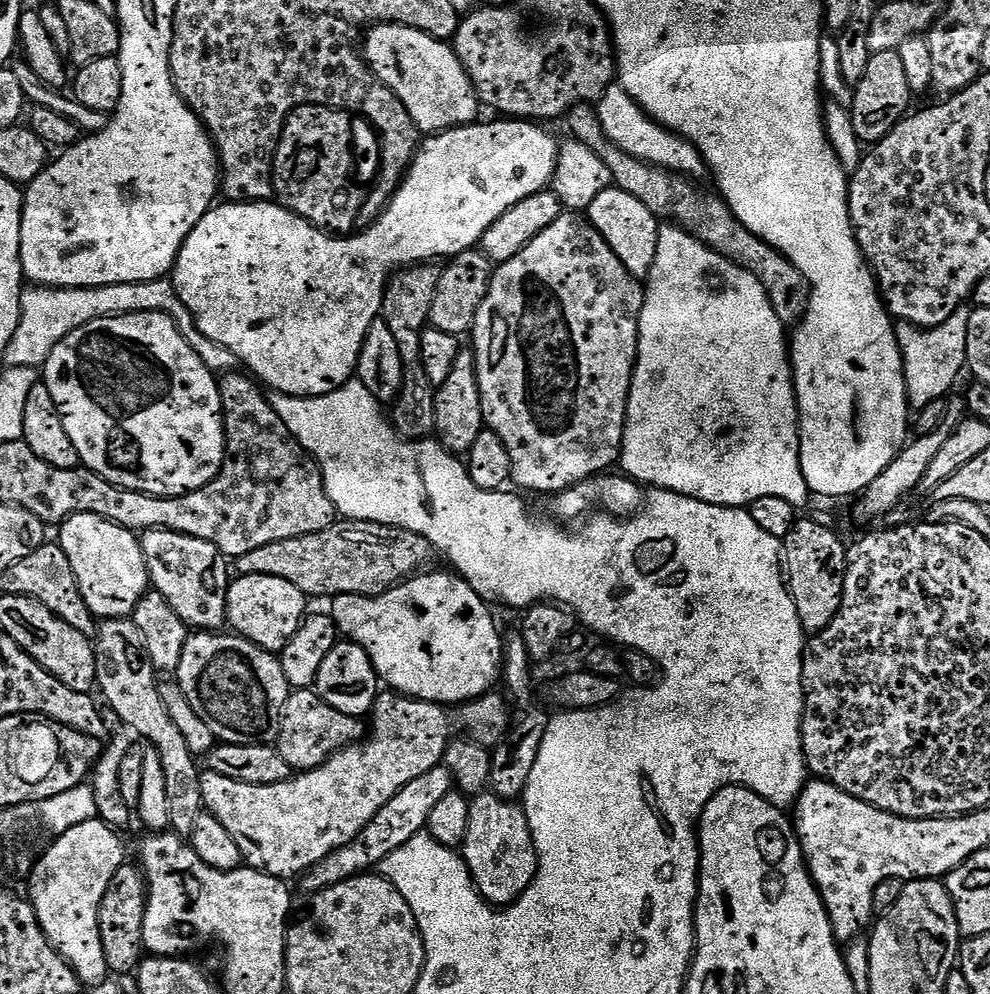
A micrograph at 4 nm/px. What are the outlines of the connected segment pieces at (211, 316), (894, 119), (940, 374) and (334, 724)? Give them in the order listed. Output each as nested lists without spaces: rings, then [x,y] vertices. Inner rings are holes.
[[[519,118],[492,119],[496,120],[490,121],[489,124],[483,124],[483,122],[466,124],[462,128],[450,128],[446,132],[437,132],[435,134],[429,135],[427,139],[425,139],[423,143],[419,145],[416,155],[412,157],[412,162],[408,165],[408,171],[404,179],[401,180],[399,188],[397,188],[395,192],[391,193],[389,200],[392,201],[385,206],[384,213],[382,213],[381,216],[378,217],[377,220],[374,221],[373,224],[361,234],[361,236],[356,236],[357,234],[329,234],[327,231],[325,231],[325,229],[316,228],[306,218],[302,218],[298,214],[294,214],[289,208],[284,207],[284,205],[279,202],[253,202],[250,204],[241,204],[239,202],[220,202],[209,208],[208,213],[206,213],[202,218],[202,222],[198,222],[198,226],[194,226],[194,230],[190,230],[190,234],[186,238],[186,242],[182,246],[182,250],[176,259],[176,265],[172,267],[172,271],[170,273],[172,287],[176,289],[176,297],[178,297],[178,299],[186,306],[191,323],[196,323],[193,324],[195,331],[201,332],[203,336],[210,338],[213,340],[213,342],[219,344],[220,347],[225,348],[225,350],[232,353],[233,357],[235,357],[237,361],[241,360],[241,362],[245,364],[243,367],[247,369],[247,371],[251,373],[251,375],[255,377],[255,379],[259,381],[261,385],[267,386],[267,384],[269,384],[269,386],[273,388],[271,390],[273,393],[282,396],[325,396],[334,390],[338,390],[344,383],[356,376],[356,363],[362,354],[364,339],[366,338],[366,334],[369,332],[369,330],[372,329],[372,323],[375,322],[376,319],[378,319],[378,317],[381,315],[384,306],[384,290],[388,286],[390,277],[401,270],[407,269],[409,266],[424,266],[429,262],[432,262],[432,259],[434,259],[436,256],[436,232],[444,232],[445,257],[451,258],[457,256],[458,254],[462,254],[463,252],[475,249],[477,245],[479,245],[481,238],[483,238],[483,236],[486,234],[486,230],[490,230],[492,223],[494,223],[494,221],[502,214],[506,214],[506,210],[510,210],[515,204],[522,202],[528,196],[533,196],[534,194],[545,191],[545,189],[551,185],[552,175],[556,173],[556,158],[560,153],[560,149],[558,147],[558,140],[555,140],[555,138],[552,137],[546,129],[544,129],[547,127],[541,126],[539,123],[533,122],[531,120],[521,120]]]
[[[899,51],[874,52],[866,66],[866,74],[862,74],[862,82],[854,86],[856,92],[852,96],[850,111],[854,134],[865,145],[877,144],[894,126],[909,115],[908,103],[914,100],[914,93],[906,83],[906,70],[902,67]]]
[[[962,306],[946,322],[937,328],[918,328],[915,324],[896,324],[896,337],[900,343],[900,352],[904,356],[904,377],[908,387],[908,403],[919,410],[930,406],[930,402],[943,400],[956,384],[960,371],[965,371],[966,358],[966,326],[970,326],[972,308]]]
[[[292,690],[286,698],[286,706],[282,706],[274,744],[280,757],[292,769],[309,772],[324,764],[335,752],[353,743],[361,735],[360,724],[357,717],[342,714],[342,710],[334,710],[334,706],[322,702],[314,690]]]

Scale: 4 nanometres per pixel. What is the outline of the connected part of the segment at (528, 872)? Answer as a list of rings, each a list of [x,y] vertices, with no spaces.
[[[485,790],[473,795],[470,800],[470,822],[466,822],[466,838],[462,845],[464,865],[472,876],[475,891],[485,896],[492,906],[507,906],[513,904],[523,892],[532,885],[536,878],[538,857],[532,837],[532,827],[526,818],[523,807],[519,803],[503,800],[491,790]]]

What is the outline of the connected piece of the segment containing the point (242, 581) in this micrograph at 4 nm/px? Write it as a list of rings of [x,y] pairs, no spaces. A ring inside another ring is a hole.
[[[237,575],[228,585],[226,620],[230,628],[232,624],[233,633],[245,636],[247,640],[253,640],[267,652],[279,654],[286,646],[286,642],[294,638],[298,626],[305,618],[304,603],[306,603],[304,592],[298,590],[294,582],[286,582],[286,578]]]

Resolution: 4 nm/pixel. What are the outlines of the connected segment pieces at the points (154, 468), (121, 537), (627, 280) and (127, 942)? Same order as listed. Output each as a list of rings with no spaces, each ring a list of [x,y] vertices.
[[[127,312],[124,316],[98,318],[86,322],[86,326],[78,326],[78,330],[62,338],[42,365],[42,382],[54,398],[54,406],[58,406],[62,426],[66,426],[70,442],[74,442],[74,450],[78,450],[81,465],[119,488],[145,492],[151,496],[184,496],[209,484],[224,465],[224,411],[220,401],[220,385],[213,369],[192,349],[191,342],[183,331],[180,333],[180,328],[181,325],[164,312]]]
[[[81,512],[63,521],[59,525],[58,531],[60,531],[60,537],[58,537],[60,549],[66,554],[66,558],[70,558],[70,570],[74,570],[78,590],[93,616],[101,621],[122,620],[131,617],[132,611],[136,609],[136,604],[150,588],[148,567],[140,549],[137,533],[130,528],[118,526],[98,514],[82,514]]]
[[[565,211],[557,220],[550,222],[550,226],[546,226],[546,230],[542,230],[542,234],[538,234],[522,249],[518,254],[514,254],[514,258],[510,258],[506,263],[499,265],[493,271],[492,281],[488,287],[486,298],[482,302],[482,306],[476,315],[476,321],[470,333],[471,351],[476,353],[476,373],[478,374],[478,386],[480,387],[480,401],[482,402],[482,414],[484,415],[484,423],[491,431],[498,434],[498,438],[502,438],[502,442],[506,446],[506,450],[510,454],[510,462],[512,463],[511,483],[517,489],[529,488],[532,492],[549,492],[555,494],[564,492],[567,488],[573,488],[575,484],[582,483],[583,480],[591,480],[593,476],[598,476],[609,471],[611,464],[615,465],[620,458],[620,447],[624,441],[624,423],[628,417],[628,395],[630,394],[630,386],[632,385],[632,375],[636,369],[636,355],[638,354],[638,338],[640,337],[640,315],[642,314],[642,306],[644,305],[644,297],[646,288],[643,283],[634,274],[630,274],[630,270],[626,270],[626,266],[622,266],[622,262],[618,258],[618,254],[614,254],[614,250],[610,250],[610,246],[606,242],[606,238],[602,238],[602,234],[598,234],[598,230],[589,222],[587,215],[577,214],[575,211]]]
[[[125,862],[108,878],[102,894],[100,908],[94,914],[102,938],[104,966],[109,973],[124,976],[135,973],[146,956],[146,917],[148,914],[148,886],[146,876],[139,867]]]

